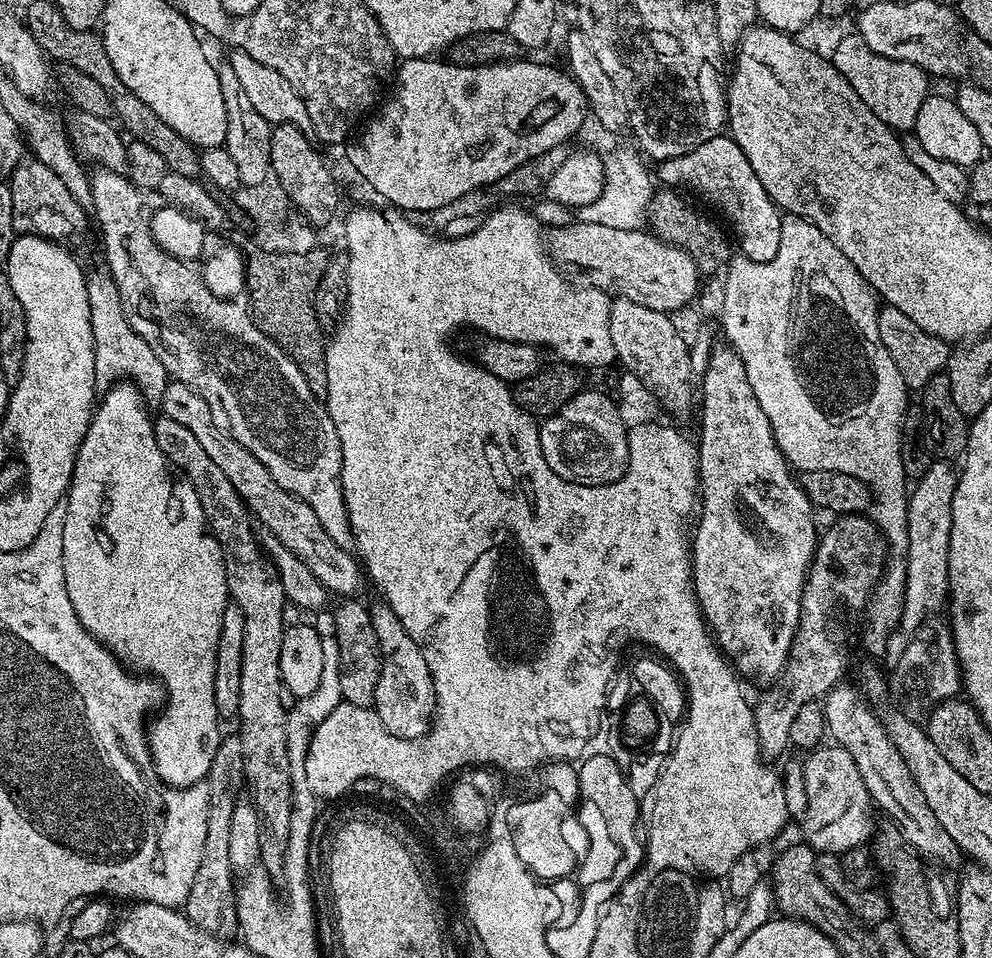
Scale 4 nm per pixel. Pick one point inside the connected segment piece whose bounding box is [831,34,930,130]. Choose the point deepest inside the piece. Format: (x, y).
(897, 89)

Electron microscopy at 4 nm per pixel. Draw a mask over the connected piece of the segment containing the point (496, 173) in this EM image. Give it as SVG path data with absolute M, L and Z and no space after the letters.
M408 58L395 69L394 85L396 89L392 92L392 97L388 100L388 105L377 111L375 115L367 121L368 129L360 136L360 144L352 148L352 168L381 196L384 200L389 200L393 209L404 214L412 212L436 212L439 208L444 208L447 204L452 204L455 200L460 200L463 196L471 194L475 188L484 188L487 184L499 185L510 170L518 166L535 161L535 156L544 156L551 148L556 148L559 144L564 144L586 120L586 101L584 91L580 89L580 83L575 76L569 74L563 67L551 68L548 64L535 64L532 60L517 58L515 60L501 60L498 64L479 64L473 68L463 68L451 62L445 62L440 58Z

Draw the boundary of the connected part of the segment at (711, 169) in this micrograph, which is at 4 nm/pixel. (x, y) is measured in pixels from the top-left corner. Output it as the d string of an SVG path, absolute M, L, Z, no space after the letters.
M721 134L710 138L684 155L659 161L656 168L654 176L659 183L664 183L661 185L668 188L688 186L719 207L732 224L740 244L739 251L744 256L761 264L777 254L781 241L781 213L766 194L750 160L742 153L742 148L734 142L731 135Z

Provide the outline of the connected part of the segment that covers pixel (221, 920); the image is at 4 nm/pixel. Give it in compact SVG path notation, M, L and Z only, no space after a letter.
M232 734L229 740L221 739L215 748L212 765L209 768L207 765L206 768L206 783L210 794L206 846L202 850L202 862L198 864L198 874L194 876L194 886L190 886L190 894L182 906L182 911L195 928L228 942L237 935L240 922L236 913L238 884L232 881L234 869L230 862L230 814L234 814L234 806L243 793L240 791L245 791L246 777L244 751L239 735Z

